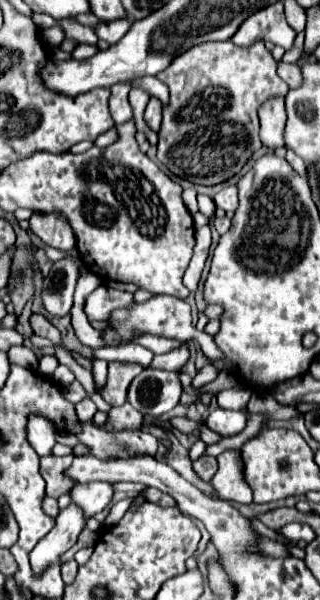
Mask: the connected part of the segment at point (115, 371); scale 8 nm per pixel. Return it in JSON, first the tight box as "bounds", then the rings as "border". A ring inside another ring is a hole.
{"bounds":[101,362,143,406],"border":[[[111,362],[109,364],[109,378],[107,384],[101,390],[101,396],[111,406],[121,406],[127,400],[127,390],[131,380],[143,370],[141,364],[129,364],[129,362]]]}

